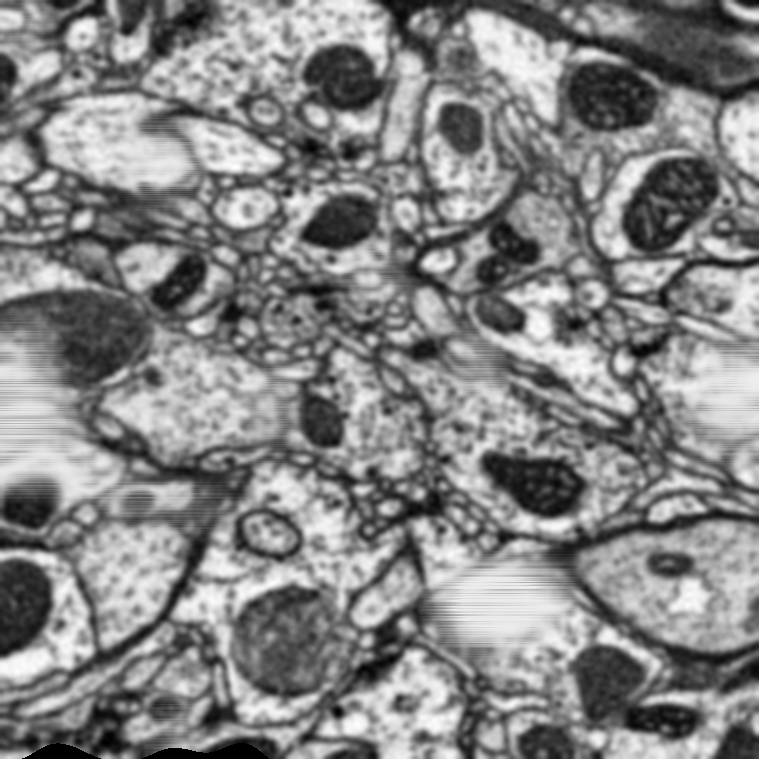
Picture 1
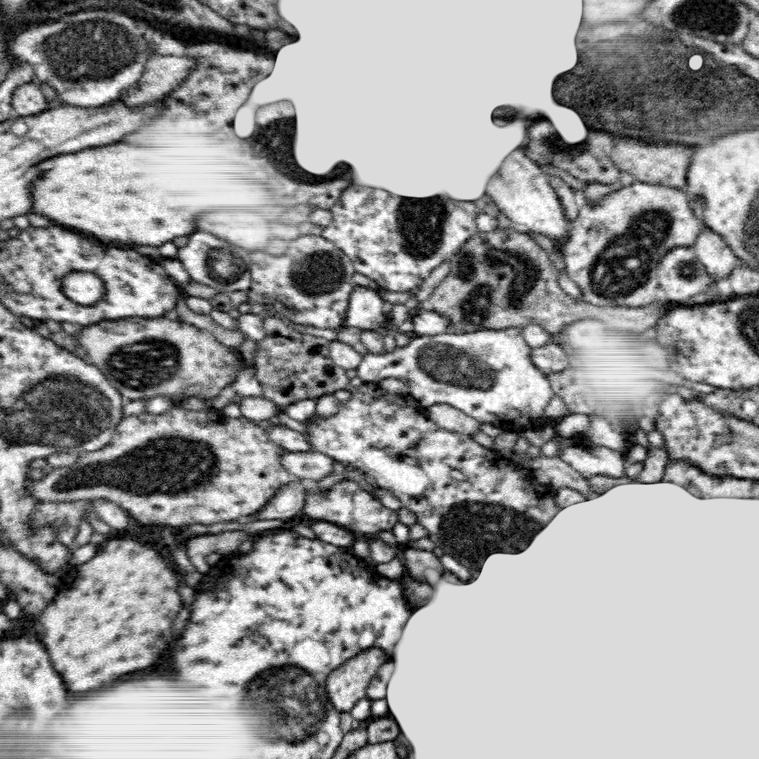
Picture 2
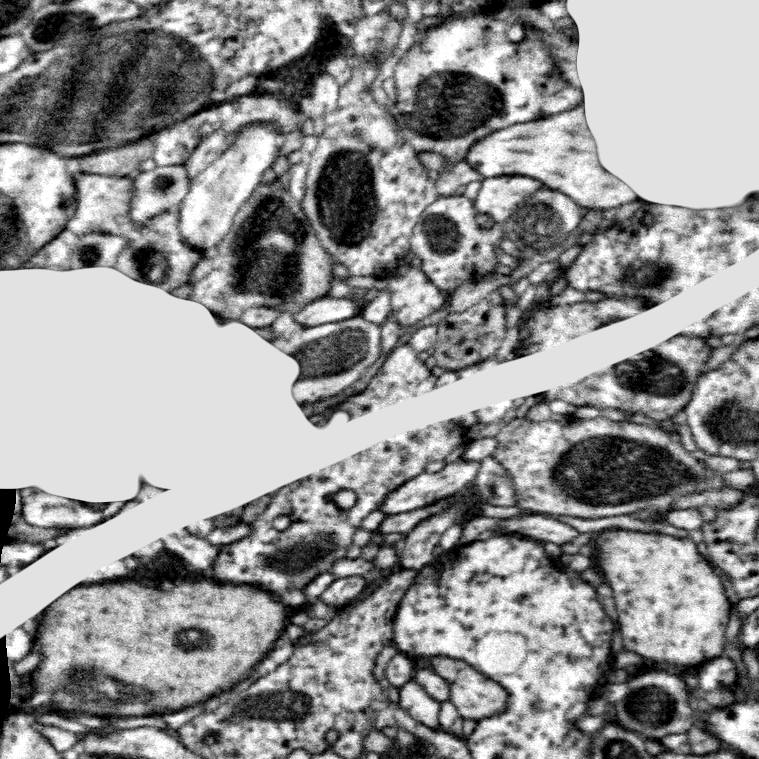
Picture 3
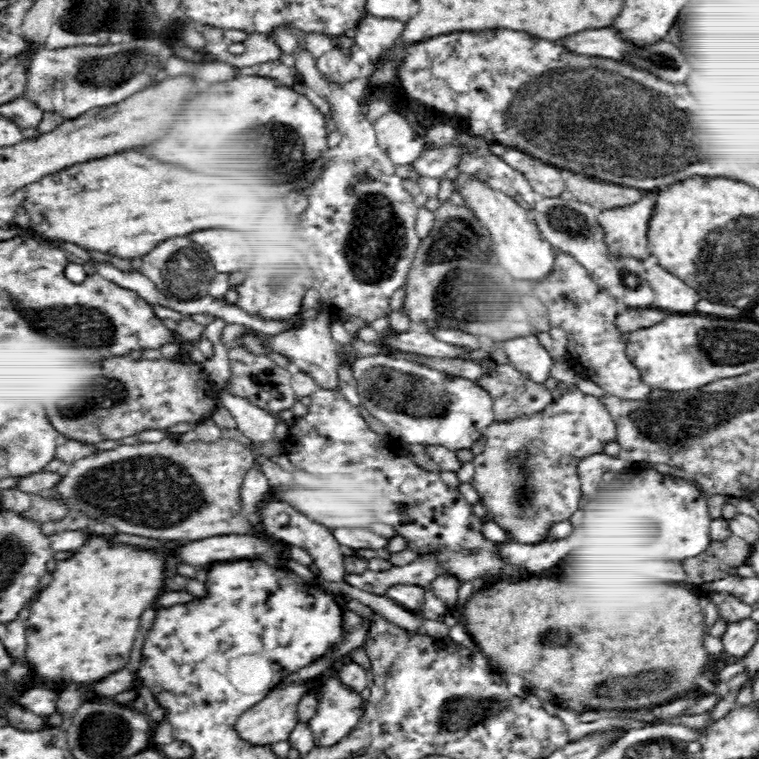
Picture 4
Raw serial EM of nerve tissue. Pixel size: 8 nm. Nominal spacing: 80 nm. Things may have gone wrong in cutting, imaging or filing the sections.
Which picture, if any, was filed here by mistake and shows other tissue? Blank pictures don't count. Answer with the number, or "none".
none

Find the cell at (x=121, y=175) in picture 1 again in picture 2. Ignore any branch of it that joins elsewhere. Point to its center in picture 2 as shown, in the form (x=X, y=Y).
(x=136, y=196)

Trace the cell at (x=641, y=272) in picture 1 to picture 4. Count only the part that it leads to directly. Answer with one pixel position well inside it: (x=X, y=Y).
(x=526, y=355)

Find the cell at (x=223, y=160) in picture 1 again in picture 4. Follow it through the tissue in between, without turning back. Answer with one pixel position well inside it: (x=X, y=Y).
(x=229, y=252)

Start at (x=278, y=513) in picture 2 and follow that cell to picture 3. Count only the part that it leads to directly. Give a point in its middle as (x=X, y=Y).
(x=497, y=489)

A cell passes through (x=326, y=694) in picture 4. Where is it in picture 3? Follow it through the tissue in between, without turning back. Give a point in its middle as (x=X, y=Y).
(x=424, y=709)

